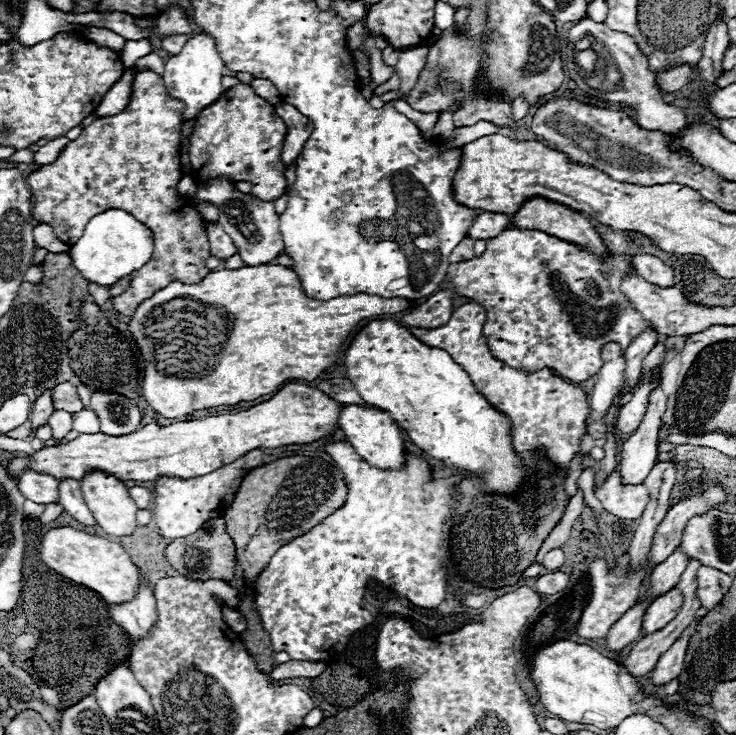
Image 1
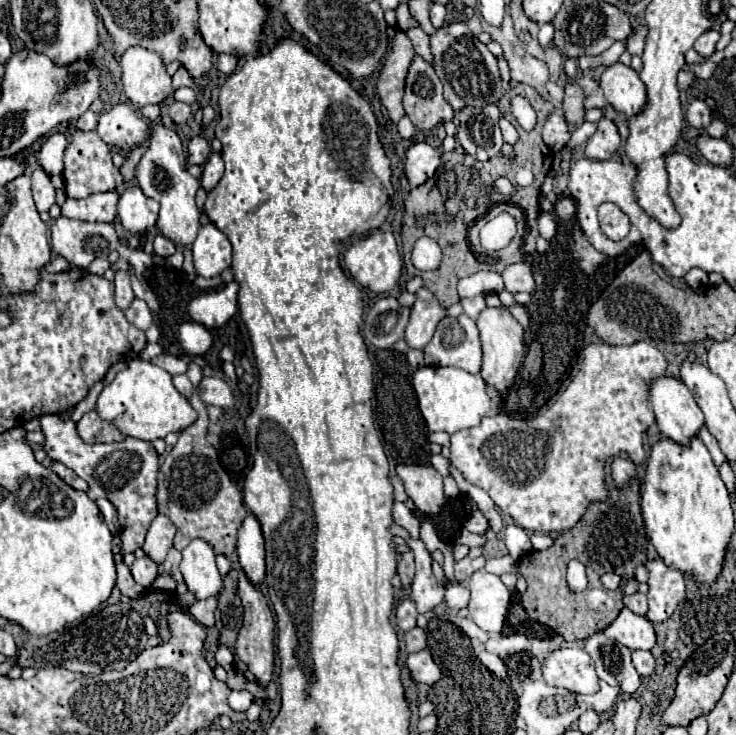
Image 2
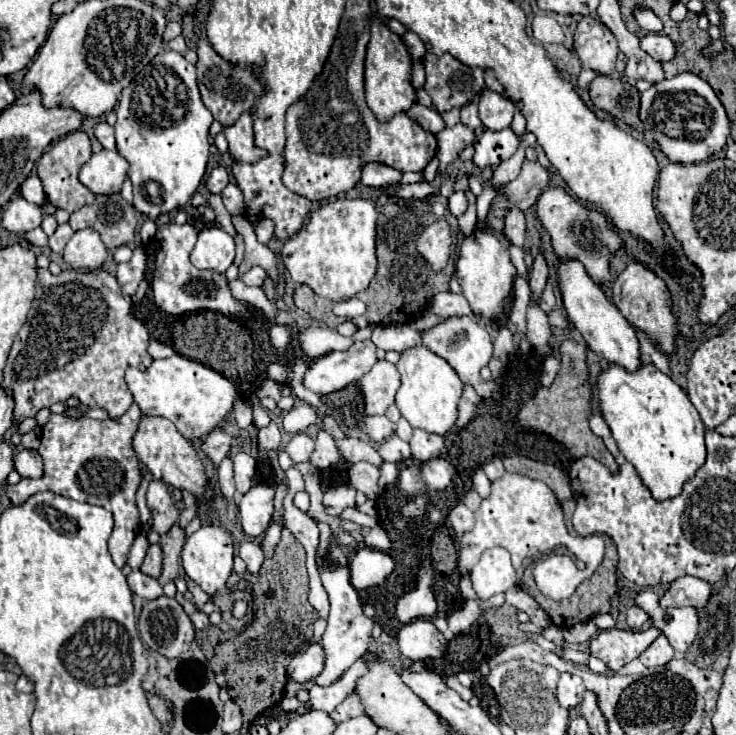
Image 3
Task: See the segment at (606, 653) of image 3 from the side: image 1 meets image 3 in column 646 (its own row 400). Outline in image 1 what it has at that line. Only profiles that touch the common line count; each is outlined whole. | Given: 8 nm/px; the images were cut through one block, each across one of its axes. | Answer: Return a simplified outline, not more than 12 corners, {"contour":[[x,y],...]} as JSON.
{"contour":[[652,384],[636,388],[616,418],[620,434],[632,434],[646,412]]}

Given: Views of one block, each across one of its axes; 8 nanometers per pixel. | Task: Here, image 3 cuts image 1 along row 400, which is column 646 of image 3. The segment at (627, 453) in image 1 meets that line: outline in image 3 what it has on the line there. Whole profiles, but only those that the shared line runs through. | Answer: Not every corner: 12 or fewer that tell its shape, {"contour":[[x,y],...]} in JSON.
{"contour":[[660,634],[642,654],[648,668],[664,666],[674,658],[674,648]]}

